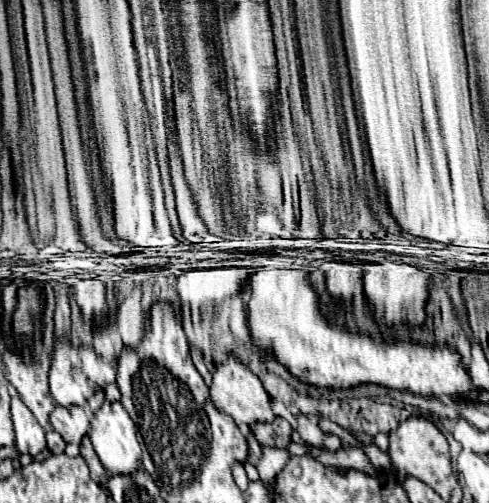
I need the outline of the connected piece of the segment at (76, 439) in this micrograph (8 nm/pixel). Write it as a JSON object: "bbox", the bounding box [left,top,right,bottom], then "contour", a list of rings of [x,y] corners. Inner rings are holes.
{"bbox":[50,405,88,445],"contour":[[[56,405],[54,411],[50,413],[50,423],[66,443],[78,445],[82,437],[88,433],[88,413],[82,407]]]}

